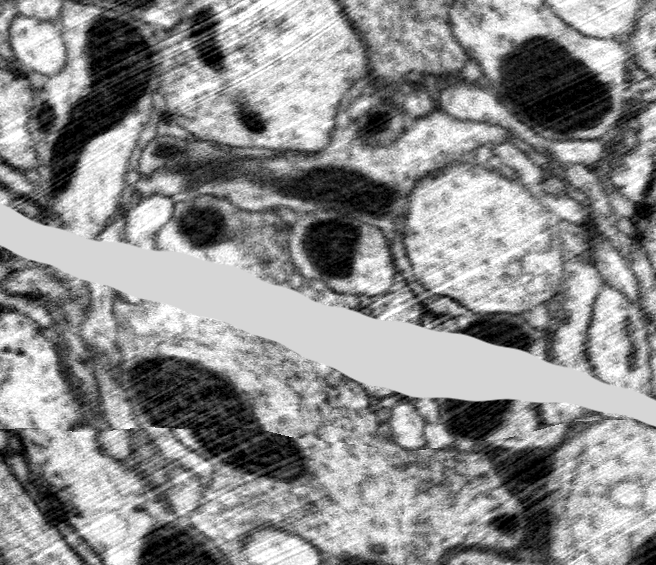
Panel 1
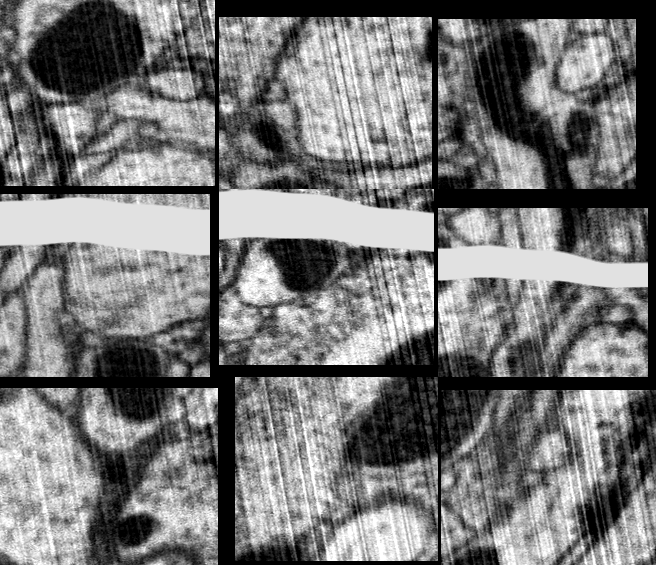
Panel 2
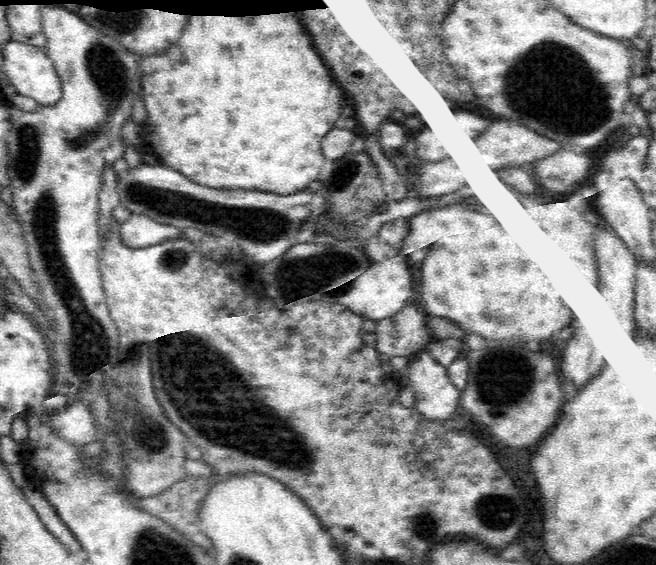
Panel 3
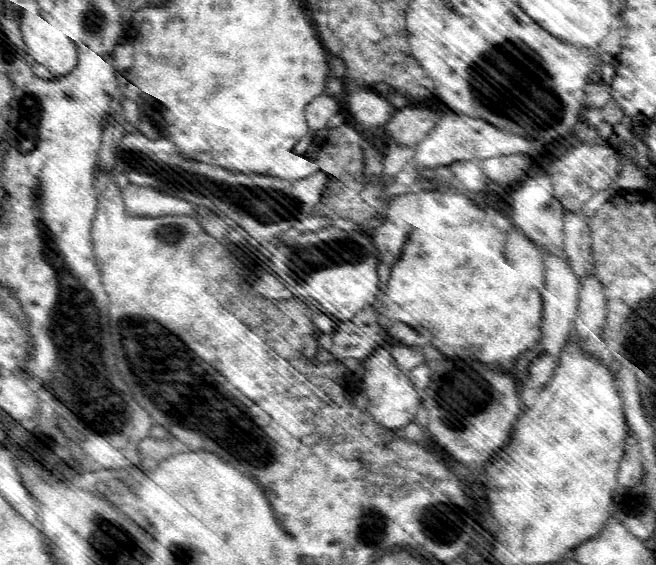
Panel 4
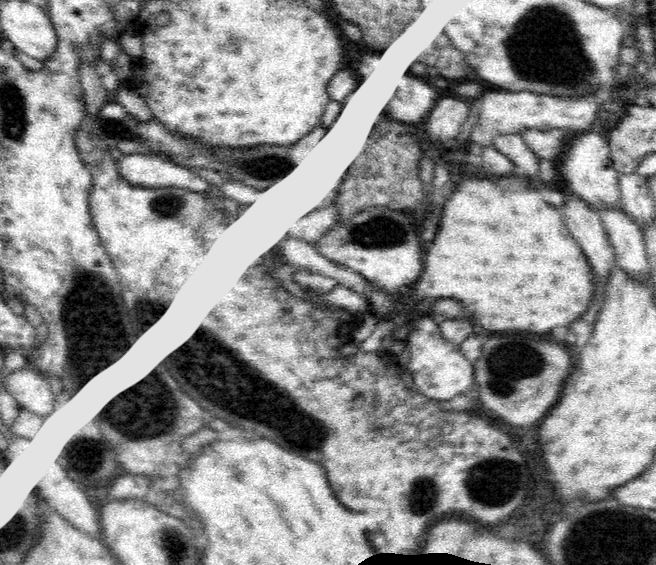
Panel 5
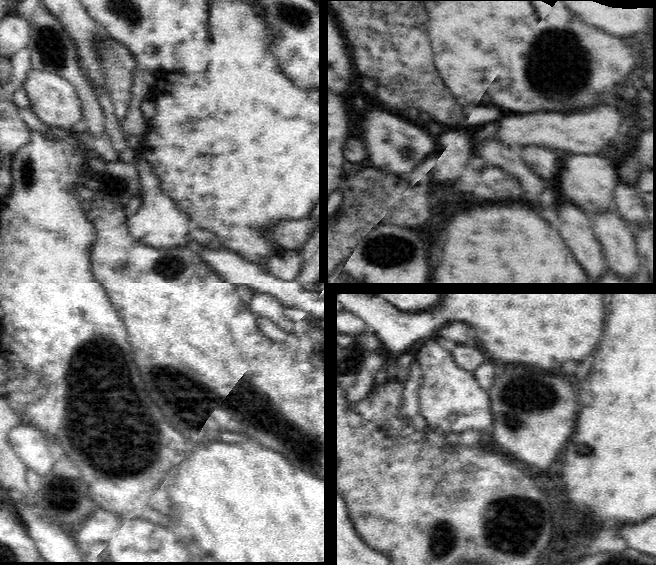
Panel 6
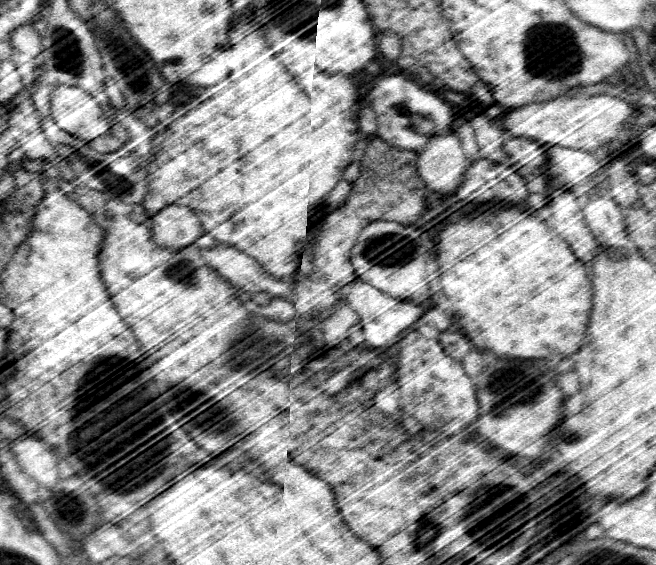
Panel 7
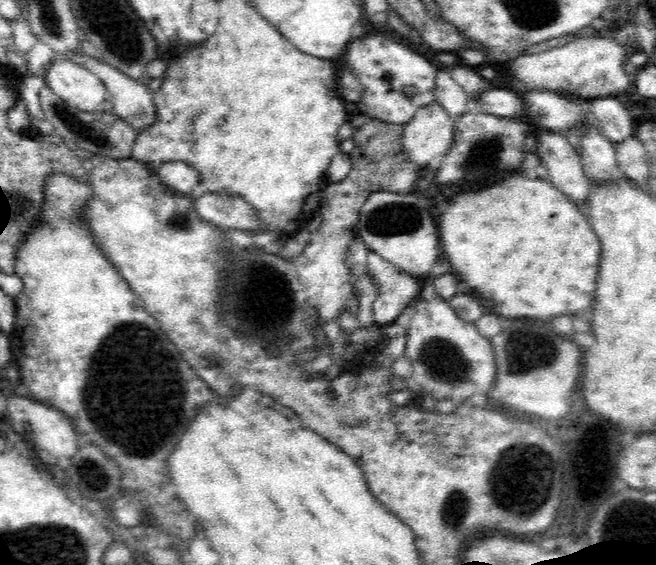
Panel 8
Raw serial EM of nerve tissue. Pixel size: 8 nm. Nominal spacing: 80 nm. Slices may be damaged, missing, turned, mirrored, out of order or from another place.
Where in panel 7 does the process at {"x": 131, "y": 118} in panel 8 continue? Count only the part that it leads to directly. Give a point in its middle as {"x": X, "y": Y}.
{"x": 140, "y": 141}

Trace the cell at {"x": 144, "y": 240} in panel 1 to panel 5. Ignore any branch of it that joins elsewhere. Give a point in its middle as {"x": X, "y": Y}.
{"x": 150, "y": 169}

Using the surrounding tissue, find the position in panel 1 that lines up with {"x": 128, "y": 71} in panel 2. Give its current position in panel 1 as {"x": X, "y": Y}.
{"x": 511, "y": 103}

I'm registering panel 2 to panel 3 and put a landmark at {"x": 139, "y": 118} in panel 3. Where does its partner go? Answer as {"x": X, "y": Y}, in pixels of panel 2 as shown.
{"x": 468, "y": 110}

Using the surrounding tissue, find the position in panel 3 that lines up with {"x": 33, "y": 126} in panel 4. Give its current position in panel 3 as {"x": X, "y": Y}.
{"x": 30, "y": 164}

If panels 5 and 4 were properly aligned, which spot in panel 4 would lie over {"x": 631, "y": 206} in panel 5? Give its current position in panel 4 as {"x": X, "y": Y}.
{"x": 568, "y": 236}

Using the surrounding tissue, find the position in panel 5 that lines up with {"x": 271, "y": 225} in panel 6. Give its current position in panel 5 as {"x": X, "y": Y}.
{"x": 262, "y": 163}

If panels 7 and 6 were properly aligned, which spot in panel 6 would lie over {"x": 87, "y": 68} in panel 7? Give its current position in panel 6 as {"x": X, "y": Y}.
{"x": 70, "y": 63}

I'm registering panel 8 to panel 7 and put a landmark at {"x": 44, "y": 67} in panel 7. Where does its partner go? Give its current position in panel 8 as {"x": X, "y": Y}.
{"x": 28, "y": 34}

